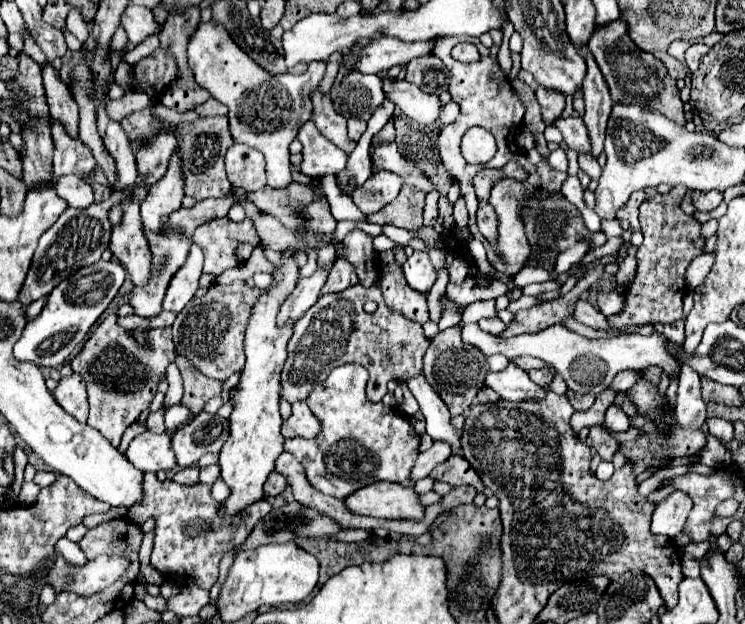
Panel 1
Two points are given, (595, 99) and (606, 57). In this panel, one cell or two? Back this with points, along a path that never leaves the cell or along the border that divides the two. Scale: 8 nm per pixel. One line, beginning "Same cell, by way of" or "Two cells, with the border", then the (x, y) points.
Two cells, with the border (587, 50), (596, 59), (602, 71), (603, 79), (606, 80), (607, 87), (610, 89), (611, 99), (614, 103)

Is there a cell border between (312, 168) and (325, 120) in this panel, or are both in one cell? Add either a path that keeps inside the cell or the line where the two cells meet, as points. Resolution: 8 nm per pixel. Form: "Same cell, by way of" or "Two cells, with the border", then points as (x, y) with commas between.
Two cells, with the border (309, 121), (312, 121), (318, 127), (318, 130), (328, 140), (331, 140), (339, 149), (342, 149), (344, 152), (347, 152), (348, 155)

